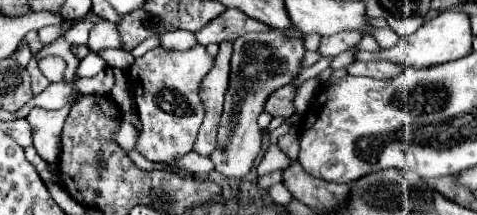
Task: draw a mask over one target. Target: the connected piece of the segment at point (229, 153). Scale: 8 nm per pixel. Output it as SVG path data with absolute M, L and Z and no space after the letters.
M250 33L234 41L230 85L226 91L224 113L216 137L218 145L210 155L218 173L234 179L242 179L250 173L262 149L262 129L256 123L258 115L262 113L262 103L268 99L270 93L274 93L274 89L292 83L292 79L302 69L304 53L306 49L302 39L288 39L282 33Z

